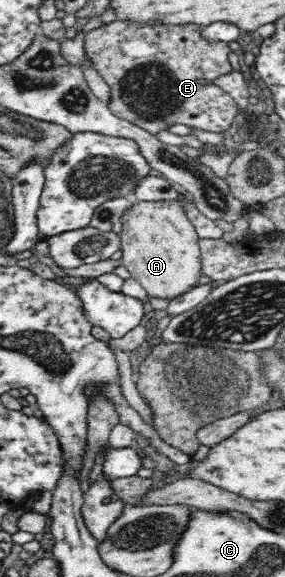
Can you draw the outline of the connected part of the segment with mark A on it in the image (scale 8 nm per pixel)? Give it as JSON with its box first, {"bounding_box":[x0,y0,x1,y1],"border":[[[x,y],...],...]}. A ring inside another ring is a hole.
{"bounding_box":[120,198,201,299],"border":[[[175,198],[170,200],[135,200],[133,204],[131,204],[127,209],[123,210],[122,216],[120,217],[121,220],[121,233],[120,233],[120,250],[121,255],[123,256],[121,258],[121,264],[127,268],[127,271],[129,272],[129,275],[131,278],[136,279],[146,290],[149,296],[155,296],[155,297],[161,297],[161,298],[167,298],[171,299],[172,297],[177,297],[177,295],[181,295],[182,293],[185,293],[186,291],[189,291],[192,287],[197,286],[199,283],[199,277],[201,277],[201,264],[199,264],[199,255],[201,255],[199,251],[199,246],[197,245],[197,240],[200,238],[198,236],[198,233],[196,232],[195,226],[191,223],[191,220],[186,216],[186,209],[183,207],[182,198]]]}

